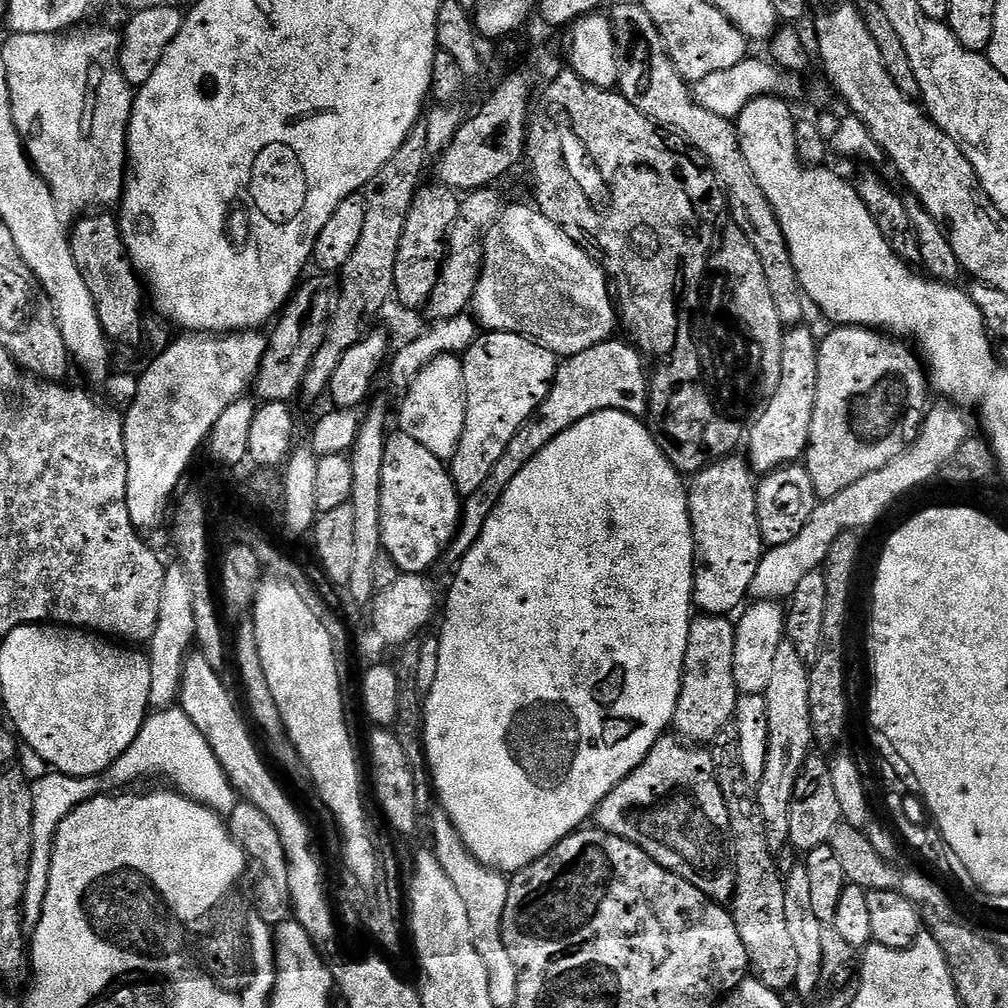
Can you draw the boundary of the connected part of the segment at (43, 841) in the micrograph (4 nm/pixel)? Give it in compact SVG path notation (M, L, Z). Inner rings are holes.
M179 706L162 708L145 715L144 725L138 730L138 738L101 775L67 776L55 770L48 770L45 773L45 776L35 777L32 780L34 850L24 895L24 914L32 922L39 920L44 909L56 831L60 823L80 804L85 804L95 796L111 793L113 790L127 789L135 780L144 780L147 776L165 776L166 779L173 780L176 783L173 784L175 791L182 796L189 796L199 804L205 804L213 812L230 813L238 803L236 788L218 762L210 742L206 742L198 726L190 722L190 718Z

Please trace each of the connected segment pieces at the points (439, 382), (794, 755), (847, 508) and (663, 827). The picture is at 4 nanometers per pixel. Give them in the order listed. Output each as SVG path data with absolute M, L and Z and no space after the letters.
M459 355L440 356L421 370L408 385L400 404L399 431L414 442L422 442L434 458L450 462L458 450L462 430L466 426L466 390L464 389L464 362Z
M780 644L778 654L774 658L770 686L764 692L766 710L770 713L770 750L766 754L766 771L762 774L762 782L755 785L754 795L756 805L762 810L766 842L773 850L788 843L790 802L794 798L794 782L798 782L798 774L814 748L810 718L809 671L809 665L800 657L798 650L794 650L792 644Z
M940 402L937 408L936 405L929 407L924 417L927 432L921 436L917 447L898 454L898 458L894 458L894 462L886 462L882 470L874 470L874 474L858 478L858 482L854 482L854 486L846 486L842 494L834 494L834 498L829 500L820 500L812 520L802 526L802 534L790 538L790 542L782 542L782 546L765 551L764 557L760 559L758 574L754 574L751 599L787 601L794 590L798 590L798 585L802 578L806 578L806 574L823 569L824 561L830 554L830 546L834 546L843 532L852 532L855 525L868 523L892 500L892 496L912 487L917 480L924 480L926 476L932 475L937 465L952 455L953 449L960 444L961 436L964 436L964 422L969 417L963 407L953 406L948 402Z
M665 734L661 736L660 740L650 750L650 754L646 754L646 758L642 763L637 766L629 776L622 778L622 782L618 782L618 786L614 786L614 790L610 790L610 794L606 794L604 801L596 807L594 824L595 827L602 829L603 832L618 834L618 838L626 838L630 842L634 842L634 846L646 850L646 854L650 854L650 858L654 858L654 862L658 862L658 866L662 866L666 870L670 870L674 874L686 878L686 882L698 886L698 890L702 890L712 900L717 902L731 901L732 893L736 891L734 853L730 847L729 836L729 833L731 833L732 830L732 823L730 822L728 807L724 801L724 792L716 781L716 771L714 770L712 754L707 747L693 746L691 743L685 742L676 734Z

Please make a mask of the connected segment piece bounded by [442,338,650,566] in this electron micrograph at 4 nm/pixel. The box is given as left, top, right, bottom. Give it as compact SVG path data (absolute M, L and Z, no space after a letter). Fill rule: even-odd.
M624 338L603 340L598 342L598 346L590 346L590 350L582 350L582 354L561 359L556 366L552 388L535 414L521 426L518 434L514 434L502 458L494 462L490 478L486 478L486 482L482 482L474 494L463 497L460 526L455 538L444 549L443 563L459 565L464 555L478 542L482 530L486 530L486 522L490 522L490 514L494 514L498 502L502 502L502 494L506 494L510 482L514 482L514 478L526 470L529 462L542 454L542 450L546 450L554 438L558 438L558 434L570 430L570 426L582 422L582 418L590 418L599 412L625 412L637 418L647 417L649 379L650 373L640 349Z

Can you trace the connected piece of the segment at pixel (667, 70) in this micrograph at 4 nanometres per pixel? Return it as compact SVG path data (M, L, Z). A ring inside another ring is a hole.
M643 3L620 4L610 13L612 33L616 39L616 50L620 61L620 79L618 91L625 96L642 114L646 114L661 128L681 136L694 150L698 150L708 160L708 166L720 180L720 187L726 193L726 208L736 224L750 238L762 266L766 270L766 282L770 282L770 294L774 294L774 306L778 306L778 318L786 326L796 326L804 316L806 300L792 265L792 256L788 252L788 243L782 234L782 226L774 214L772 204L762 194L762 186L750 174L746 158L740 149L740 139L733 121L718 114L710 114L696 101L689 81L678 74L674 62L668 57L664 39L654 26L654 18L646 14Z

